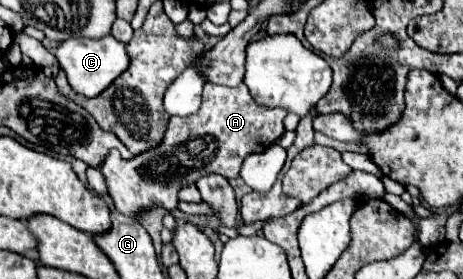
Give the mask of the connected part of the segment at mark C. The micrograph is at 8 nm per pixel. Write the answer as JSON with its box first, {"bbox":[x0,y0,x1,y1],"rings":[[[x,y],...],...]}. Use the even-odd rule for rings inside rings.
{"bbox":[56,35,130,97],"rings":[[[106,35],[102,39],[86,39],[86,37],[68,39],[58,45],[56,59],[60,67],[66,71],[68,83],[74,87],[74,91],[86,97],[100,95],[130,65],[130,57],[126,57],[126,45],[114,39],[112,35]]]}

